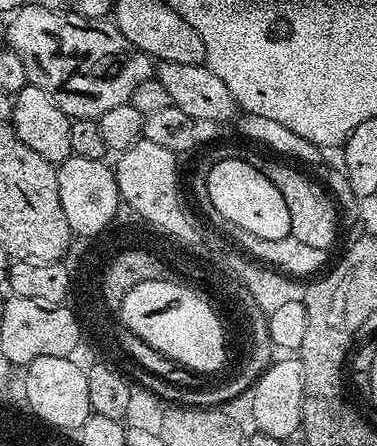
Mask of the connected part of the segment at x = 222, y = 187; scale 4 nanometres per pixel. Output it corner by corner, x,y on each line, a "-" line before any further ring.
242,159
221,160
214,165
206,180
209,189
209,202
221,214
230,220
230,224
238,224
238,228
246,228
246,232
254,232
254,236
262,236
262,240
282,240
290,235
290,212
286,209
286,200
282,200
282,192
274,188
274,184
254,164

